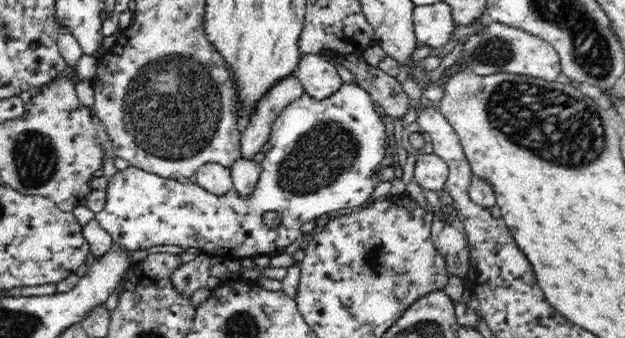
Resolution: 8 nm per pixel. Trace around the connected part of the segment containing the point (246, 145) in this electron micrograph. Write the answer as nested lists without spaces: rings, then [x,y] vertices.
[[[293,74],[271,87],[257,103],[248,123],[242,128],[240,158],[251,160],[270,141],[271,126],[279,112],[305,94],[304,88]]]

